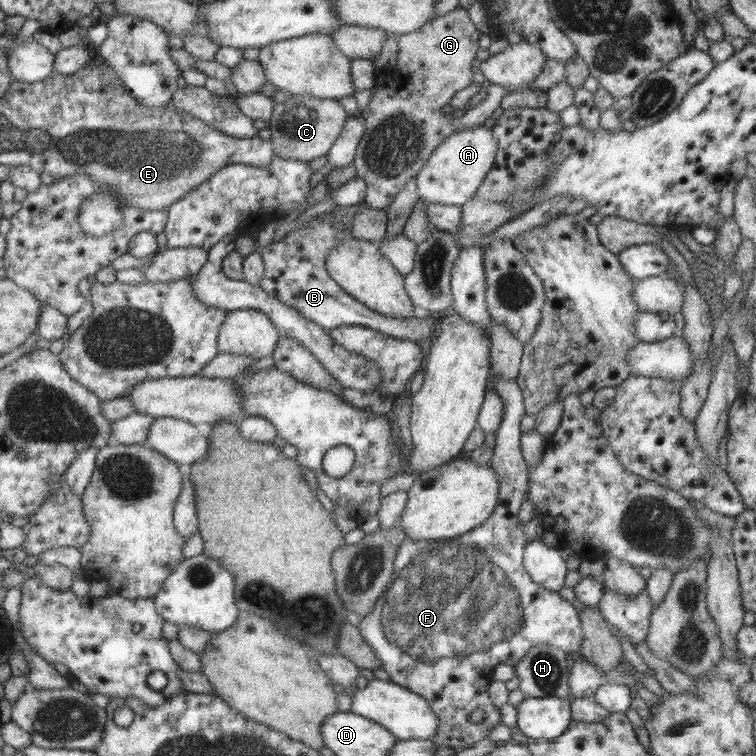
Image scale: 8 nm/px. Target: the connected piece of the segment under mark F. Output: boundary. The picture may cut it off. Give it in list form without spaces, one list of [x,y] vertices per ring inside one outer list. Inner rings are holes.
[[[491,364],[489,369],[488,378],[495,387],[494,390],[499,395],[503,407],[499,426],[497,426],[497,430],[495,430],[493,456],[489,461],[489,467],[491,467],[491,470],[495,473],[495,477],[497,477],[497,484],[499,486],[499,490],[497,490],[498,503],[497,506],[493,508],[493,511],[491,511],[491,514],[483,521],[483,526],[487,526],[487,528],[491,530],[493,544],[489,542],[489,546],[485,546],[485,548],[481,548],[481,550],[489,550],[491,554],[481,552],[481,550],[473,544],[473,540],[469,538],[469,533],[459,535],[455,538],[439,540],[409,540],[406,538],[398,546],[395,555],[395,562],[393,562],[393,572],[391,572],[391,578],[389,579],[387,588],[384,590],[382,596],[377,598],[372,611],[364,617],[361,617],[359,625],[357,626],[361,638],[363,638],[363,640],[373,649],[375,656],[381,664],[380,667],[387,673],[387,676],[389,677],[388,681],[406,688],[409,692],[418,694],[418,696],[423,698],[425,703],[429,705],[429,709],[433,711],[434,716],[437,717],[437,728],[428,739],[433,744],[437,744],[437,746],[449,746],[449,748],[457,748],[457,750],[473,746],[473,744],[478,740],[486,738],[486,733],[490,728],[493,728],[493,726],[498,723],[501,724],[499,710],[493,706],[489,696],[487,695],[487,688],[491,681],[492,670],[497,666],[497,664],[509,664],[509,666],[514,667],[515,664],[519,662],[519,659],[535,645],[554,646],[568,654],[568,658],[571,659],[578,655],[582,639],[578,610],[575,609],[569,601],[559,597],[557,592],[547,590],[540,584],[534,583],[527,573],[525,573],[522,564],[523,549],[526,545],[525,535],[523,535],[523,525],[521,525],[517,520],[517,512],[519,511],[519,507],[523,500],[527,498],[526,479],[529,478],[529,475],[527,475],[529,467],[524,462],[520,449],[520,437],[522,432],[519,430],[519,428],[521,428],[521,418],[523,418],[526,412],[524,411],[522,392],[517,386],[517,383],[511,379],[500,379],[499,377],[496,377],[491,372]],[[477,710],[481,710],[485,717],[483,717],[480,722],[472,723],[469,721],[468,716],[470,713]]]

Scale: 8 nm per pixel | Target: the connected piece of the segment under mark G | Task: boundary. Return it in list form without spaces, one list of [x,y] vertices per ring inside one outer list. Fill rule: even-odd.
[[[458,7],[451,13],[433,17],[409,34],[397,37],[396,61],[392,67],[377,70],[373,96],[360,113],[363,134],[360,134],[350,162],[355,168],[354,176],[365,181],[363,201],[367,207],[381,210],[389,206],[395,194],[416,176],[444,138],[483,125],[483,121],[500,106],[503,96],[513,92],[486,84],[486,90],[466,108],[462,117],[452,119],[441,113],[441,108],[449,104],[453,94],[472,84],[480,35],[467,12]]]

